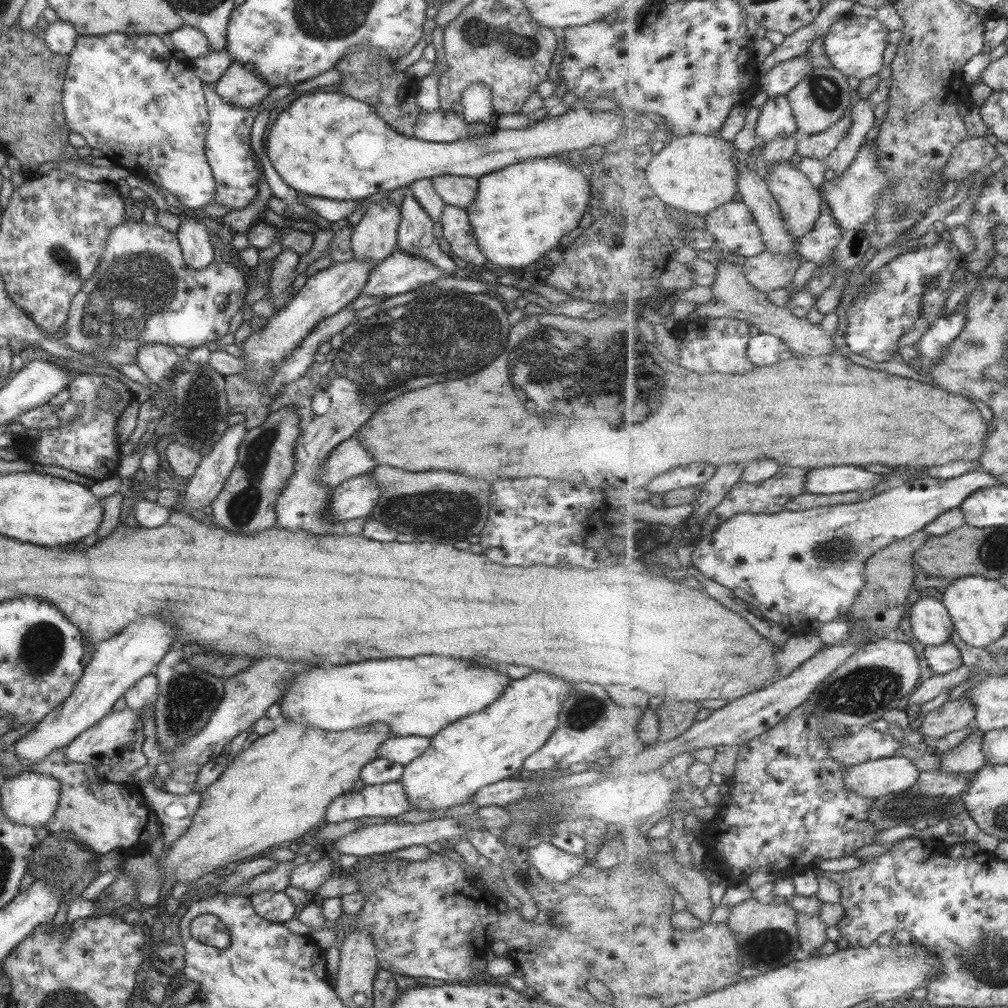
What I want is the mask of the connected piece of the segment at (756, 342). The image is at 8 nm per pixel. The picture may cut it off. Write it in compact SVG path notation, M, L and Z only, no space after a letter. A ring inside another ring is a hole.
M761 332L752 338L747 355L757 366L769 366L797 356L779 336Z

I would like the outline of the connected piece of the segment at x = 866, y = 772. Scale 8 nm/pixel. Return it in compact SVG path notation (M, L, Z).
M905 757L881 758L848 768L844 784L861 796L877 798L911 788L921 771Z

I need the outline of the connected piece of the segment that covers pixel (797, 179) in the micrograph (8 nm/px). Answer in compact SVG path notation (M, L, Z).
M782 160L782 162L767 163L768 187L774 194L775 199L778 200L783 214L783 219L787 222L787 227L791 229L791 233L802 239L803 236L809 235L815 223L820 220L822 212L822 194L821 190L814 187L814 184L809 180L809 177L800 170L800 167L792 166L789 160Z

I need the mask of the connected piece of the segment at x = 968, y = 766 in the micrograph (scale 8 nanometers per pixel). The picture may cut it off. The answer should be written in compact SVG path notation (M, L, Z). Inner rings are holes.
M977 727L963 745L957 746L951 752L944 752L941 770L953 774L968 774L968 772L974 774L981 768L989 766L989 761L985 757L985 733Z

